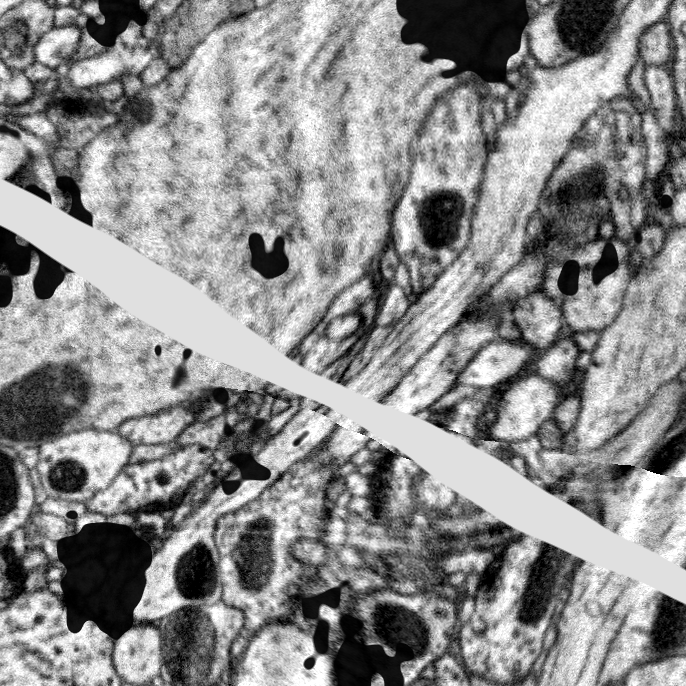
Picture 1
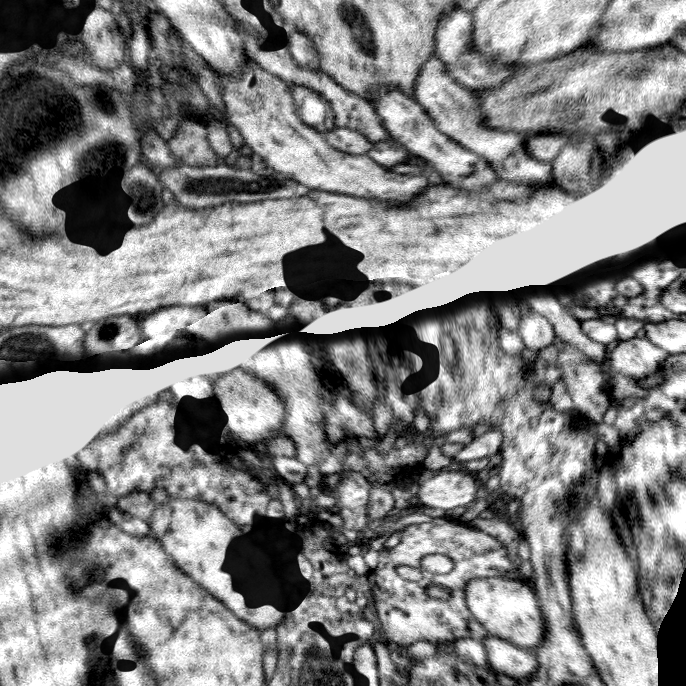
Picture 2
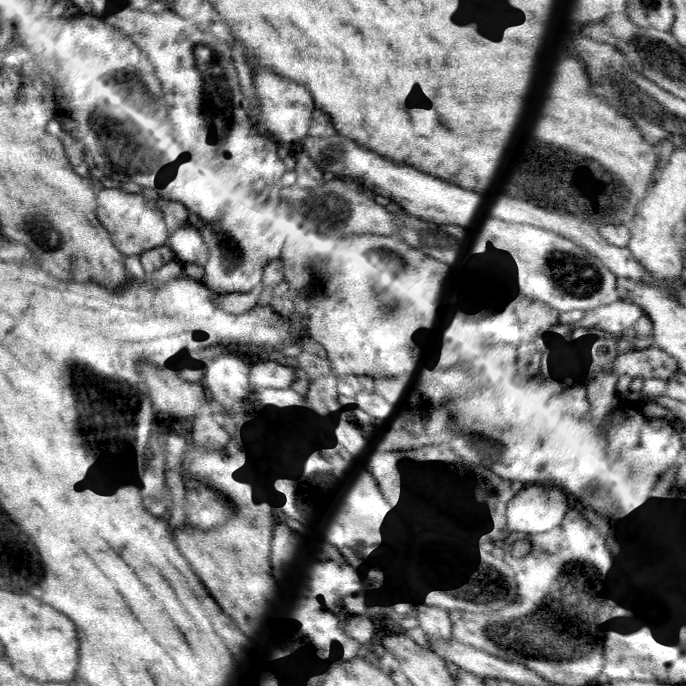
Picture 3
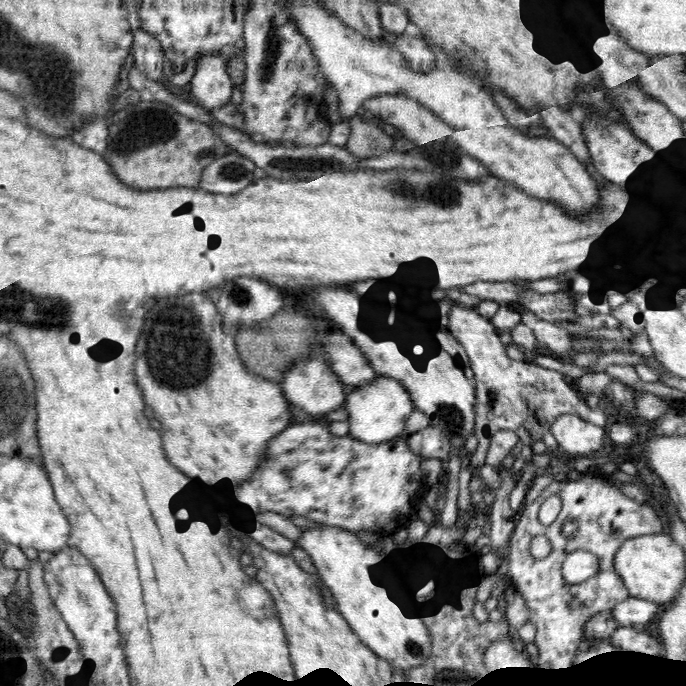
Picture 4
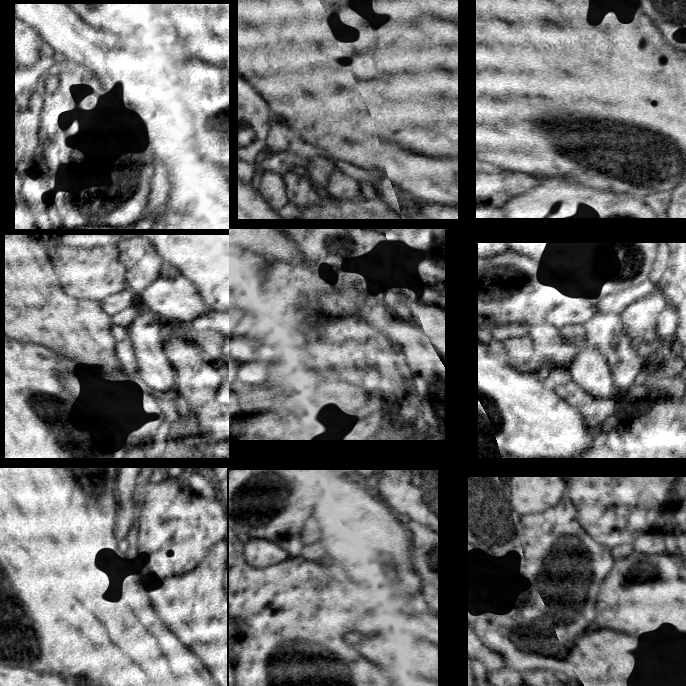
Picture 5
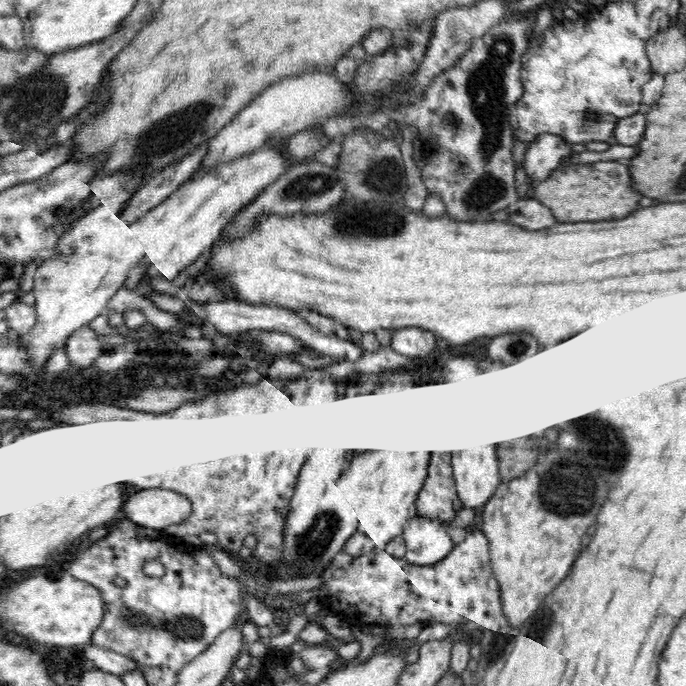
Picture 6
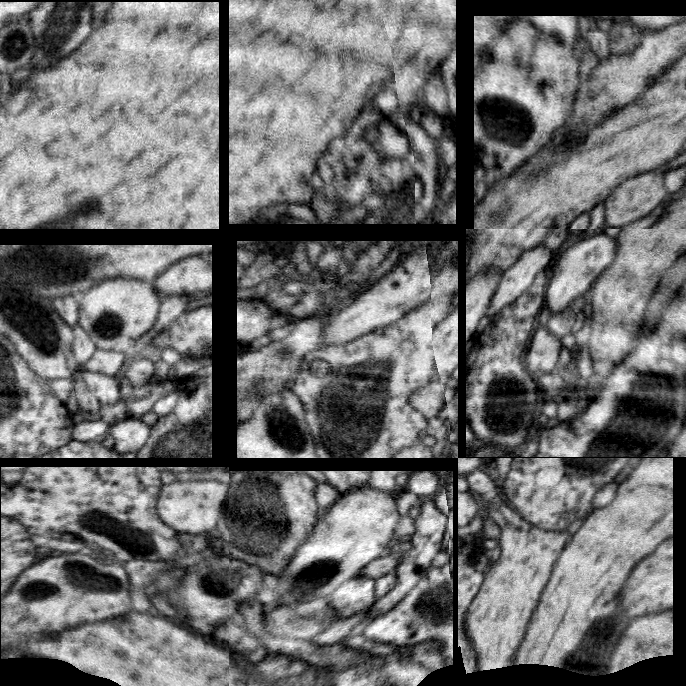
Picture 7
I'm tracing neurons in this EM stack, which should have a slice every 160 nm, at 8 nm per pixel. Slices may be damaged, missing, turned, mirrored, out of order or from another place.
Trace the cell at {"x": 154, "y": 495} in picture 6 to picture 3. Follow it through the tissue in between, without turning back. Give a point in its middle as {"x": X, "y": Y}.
{"x": 533, "y": 509}

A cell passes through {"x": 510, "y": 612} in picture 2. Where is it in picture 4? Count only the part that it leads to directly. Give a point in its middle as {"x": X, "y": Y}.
{"x": 653, "y": 568}

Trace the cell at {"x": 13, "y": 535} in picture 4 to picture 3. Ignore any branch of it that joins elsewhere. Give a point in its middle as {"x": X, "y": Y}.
{"x": 40, "y": 640}

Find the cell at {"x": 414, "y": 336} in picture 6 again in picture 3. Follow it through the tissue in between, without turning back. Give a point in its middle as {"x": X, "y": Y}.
{"x": 266, "y": 374}

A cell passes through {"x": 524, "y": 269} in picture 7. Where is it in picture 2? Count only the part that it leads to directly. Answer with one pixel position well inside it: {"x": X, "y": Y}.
{"x": 104, "y": 42}

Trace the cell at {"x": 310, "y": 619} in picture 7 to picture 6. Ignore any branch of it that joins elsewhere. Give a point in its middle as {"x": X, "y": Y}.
{"x": 152, "y": 625}

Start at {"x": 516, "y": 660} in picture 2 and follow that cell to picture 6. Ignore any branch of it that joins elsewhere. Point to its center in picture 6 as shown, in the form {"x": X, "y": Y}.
{"x": 112, "y": 662}

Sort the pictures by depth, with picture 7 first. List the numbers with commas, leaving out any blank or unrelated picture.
7, 1, 5, 3, 6, 4, 2

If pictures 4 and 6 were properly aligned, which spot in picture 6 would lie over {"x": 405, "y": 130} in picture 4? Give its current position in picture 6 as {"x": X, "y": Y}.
{"x": 349, "y": 139}

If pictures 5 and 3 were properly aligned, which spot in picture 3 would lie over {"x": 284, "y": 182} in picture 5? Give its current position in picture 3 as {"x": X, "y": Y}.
{"x": 308, "y": 189}

